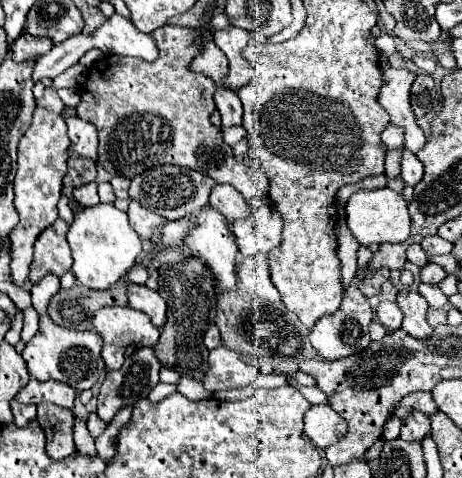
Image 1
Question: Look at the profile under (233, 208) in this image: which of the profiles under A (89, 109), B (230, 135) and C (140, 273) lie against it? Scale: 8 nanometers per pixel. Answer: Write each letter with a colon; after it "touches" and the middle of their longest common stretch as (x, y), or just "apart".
A: touches (236, 189)
B: apart
C: apart

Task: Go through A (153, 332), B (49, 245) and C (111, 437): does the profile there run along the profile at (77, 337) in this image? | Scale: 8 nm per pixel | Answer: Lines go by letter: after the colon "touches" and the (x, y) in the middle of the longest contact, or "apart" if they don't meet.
A: touches (101, 347)
B: touches (45, 276)
C: apart

